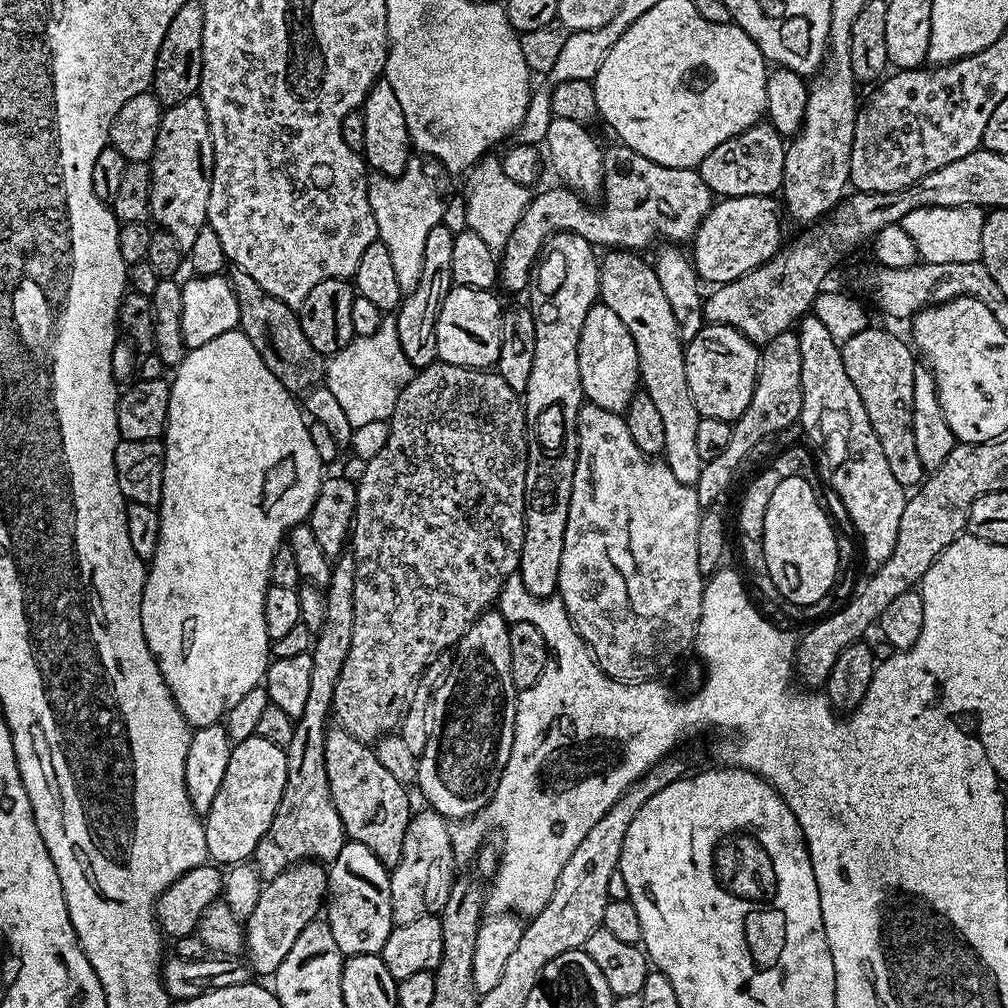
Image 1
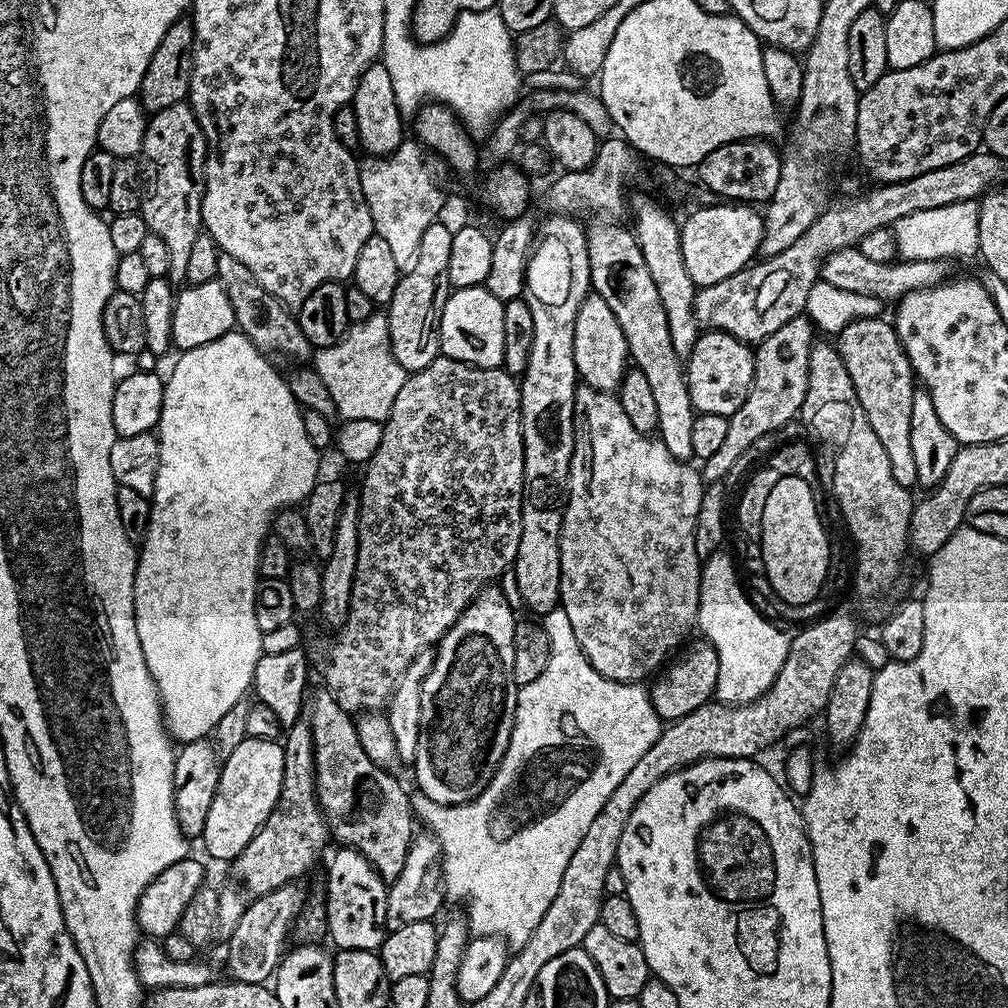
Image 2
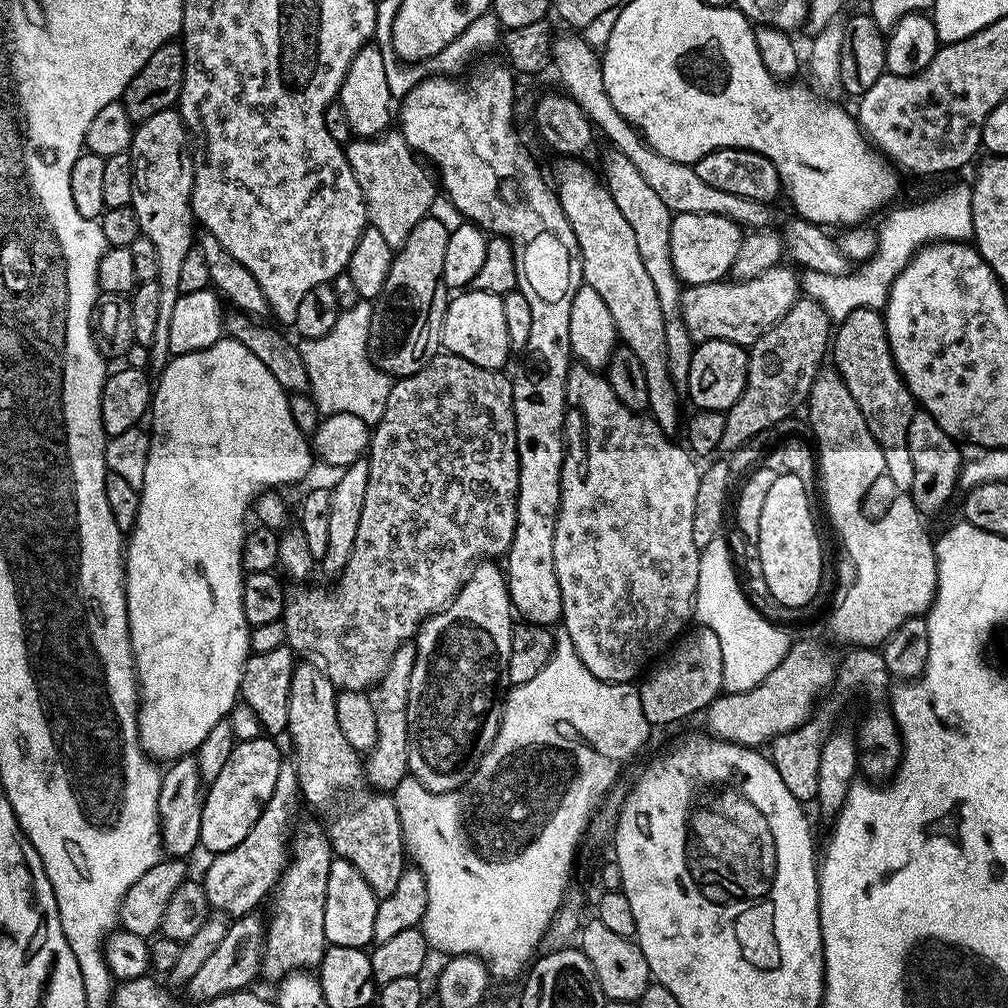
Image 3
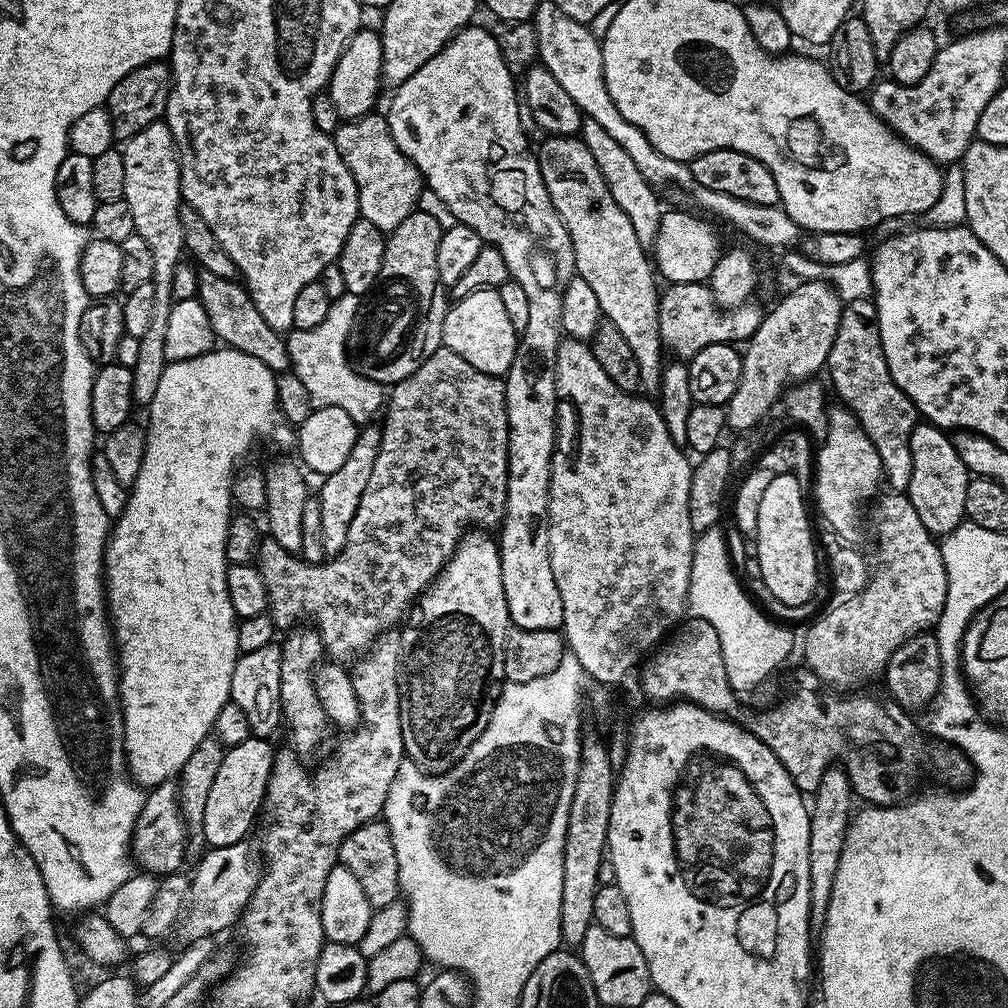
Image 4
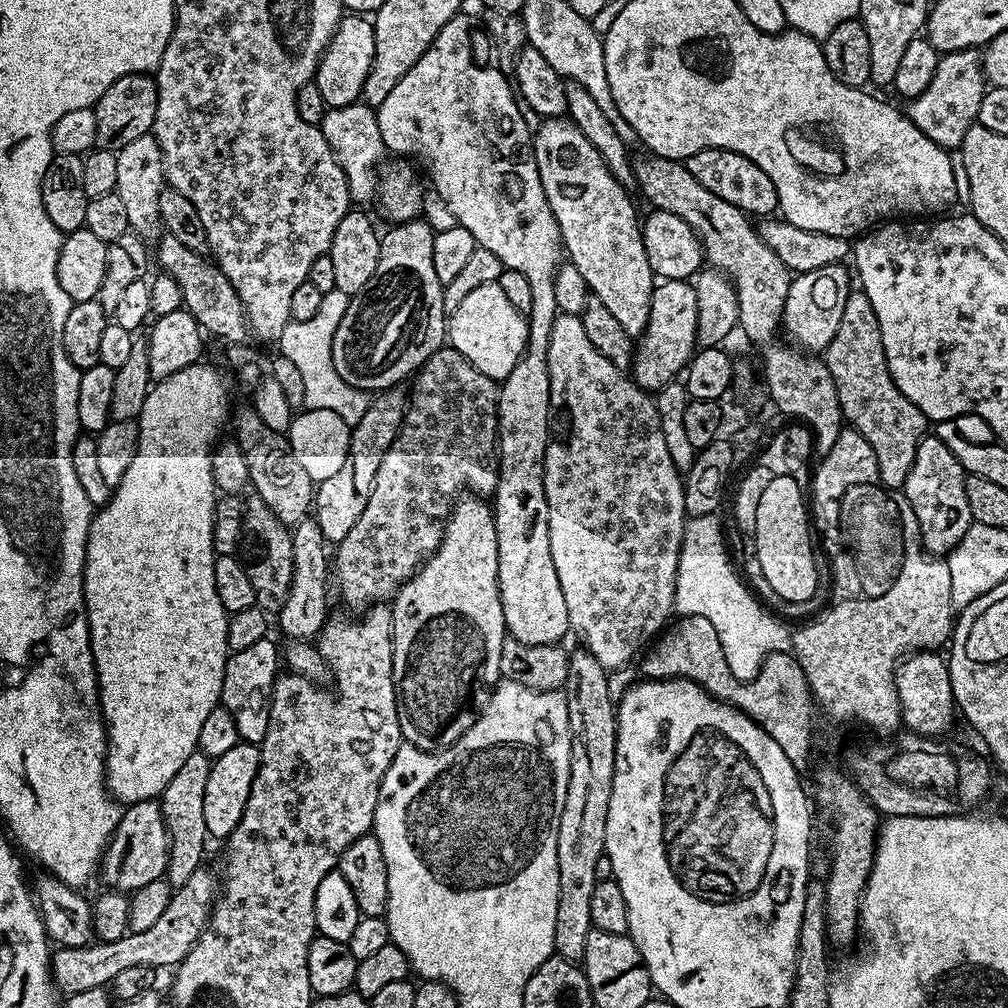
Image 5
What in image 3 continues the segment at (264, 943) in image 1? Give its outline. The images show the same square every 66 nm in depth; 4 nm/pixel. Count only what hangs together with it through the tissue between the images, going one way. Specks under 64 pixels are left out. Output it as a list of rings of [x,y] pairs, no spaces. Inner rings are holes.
[[[256,914],[238,916],[228,924],[218,950],[214,950],[214,954],[210,954],[210,958],[206,958],[204,965],[198,969],[198,974],[194,974],[194,978],[188,980],[186,991],[193,996],[193,1001],[213,1000],[225,996],[228,992],[247,989],[255,982],[256,975],[258,977],[261,975],[266,924],[258,917],[259,915]]]

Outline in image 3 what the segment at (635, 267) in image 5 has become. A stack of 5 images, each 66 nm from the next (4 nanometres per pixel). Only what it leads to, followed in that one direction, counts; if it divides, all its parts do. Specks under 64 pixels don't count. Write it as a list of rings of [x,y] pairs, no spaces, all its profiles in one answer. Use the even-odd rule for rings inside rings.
[[[568,158],[563,161],[564,165],[556,172],[556,184],[554,180],[554,191],[560,197],[560,205],[568,219],[568,225],[574,230],[574,238],[578,238],[578,246],[582,254],[582,266],[584,267],[584,284],[589,288],[598,290],[598,295],[601,296],[602,302],[606,302],[610,314],[616,323],[616,330],[619,339],[622,341],[623,347],[634,350],[634,355],[637,356],[638,362],[642,362],[642,370],[646,373],[646,391],[650,394],[650,402],[647,409],[650,411],[651,419],[656,421],[656,425],[664,432],[669,434],[676,434],[676,431],[681,431],[682,416],[680,420],[680,400],[682,400],[681,393],[676,391],[672,375],[670,374],[670,366],[666,362],[666,330],[664,329],[664,315],[662,314],[662,306],[658,306],[658,294],[654,291],[654,282],[650,282],[650,277],[647,276],[646,270],[642,266],[642,257],[638,254],[638,246],[634,239],[634,230],[630,230],[630,222],[626,222],[626,218],[622,218],[622,210],[618,210],[618,206],[614,206],[614,198],[610,198],[608,189],[604,187],[603,183],[592,174],[591,170],[584,164],[579,164],[581,161],[576,158]]]

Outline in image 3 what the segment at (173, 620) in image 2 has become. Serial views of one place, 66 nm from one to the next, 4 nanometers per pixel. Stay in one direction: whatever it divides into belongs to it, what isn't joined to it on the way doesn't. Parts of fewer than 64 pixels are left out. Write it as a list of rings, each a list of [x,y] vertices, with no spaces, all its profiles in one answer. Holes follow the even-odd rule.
[[[221,338],[214,346],[190,354],[172,356],[163,368],[159,369],[152,393],[150,409],[150,454],[146,458],[146,478],[139,489],[140,505],[133,528],[126,536],[124,550],[124,590],[128,611],[128,633],[132,643],[132,657],[136,663],[136,683],[138,685],[138,715],[136,725],[140,727],[140,746],[153,761],[171,762],[181,756],[195,753],[196,748],[222,722],[237,704],[240,696],[240,683],[244,664],[248,661],[252,646],[250,625],[242,608],[242,590],[246,575],[243,566],[243,548],[246,535],[244,519],[250,516],[257,496],[269,490],[280,490],[283,484],[296,484],[312,468],[312,452],[308,449],[309,437],[300,432],[291,417],[288,405],[289,393],[258,362],[258,358],[242,342],[231,338]]]

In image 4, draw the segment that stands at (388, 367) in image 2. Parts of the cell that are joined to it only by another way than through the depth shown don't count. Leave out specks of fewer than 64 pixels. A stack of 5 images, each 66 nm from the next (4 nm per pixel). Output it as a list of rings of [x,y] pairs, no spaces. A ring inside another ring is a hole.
[[[343,295],[332,302],[328,311],[328,323],[319,324],[310,330],[293,329],[287,333],[285,344],[293,373],[306,386],[313,405],[317,408],[336,406],[353,419],[359,426],[381,415],[386,404],[385,385],[379,384],[371,375],[363,376],[352,369],[348,361],[348,335],[357,326],[356,315],[360,312],[361,297]]]

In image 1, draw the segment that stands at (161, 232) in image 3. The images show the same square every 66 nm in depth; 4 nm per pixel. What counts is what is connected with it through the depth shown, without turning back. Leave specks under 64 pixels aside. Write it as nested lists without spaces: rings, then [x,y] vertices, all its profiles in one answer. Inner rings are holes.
[[[199,95],[186,98],[177,104],[167,105],[160,113],[156,148],[150,161],[152,185],[148,211],[163,231],[174,234],[178,246],[194,246],[198,230],[208,223],[210,182],[212,181],[212,139],[206,118],[206,108]]]

